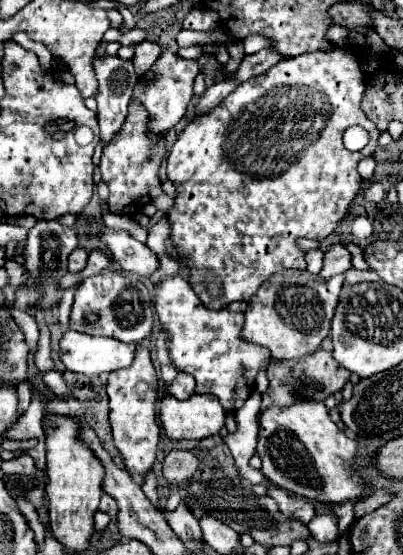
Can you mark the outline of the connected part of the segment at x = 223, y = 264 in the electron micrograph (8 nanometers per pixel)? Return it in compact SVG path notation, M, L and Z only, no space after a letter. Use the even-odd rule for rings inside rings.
M332 48L328 52L306 52L306 54L300 54L300 56L284 58L276 66L272 66L266 74L260 74L256 78L246 80L234 92L230 92L224 98L224 102L220 102L220 106L212 108L208 114L198 114L184 128L184 132L178 136L178 140L172 146L170 156L168 156L168 180L176 186L176 200L174 200L172 210L168 210L168 218L170 218L170 224L172 224L170 238L172 238L172 242L174 242L176 250L178 250L178 256L182 256L186 260L186 264L192 268L190 284L192 284L194 292L198 294L198 298L204 302L206 308L220 310L226 304L234 302L234 300L248 302L252 298L252 294L260 288L260 284L264 280L268 280L268 276L272 276L274 272L280 272L284 268L300 268L300 270L304 270L304 252L296 246L296 238L300 238L300 236L310 238L310 240L326 238L328 234L334 232L336 224L351 212L362 188L362 178L356 172L358 160L362 156L372 156L374 154L380 135L376 125L366 118L366 114L360 108L362 94L364 94L364 72L360 70L360 60L354 56L352 50ZM354 124L366 128L366 131L370 134L369 143L360 152L350 152L342 144L344 130L348 126L354 126ZM206 272L214 272L220 278L220 282L222 282L222 298L206 296L206 288L202 286L202 280L204 280Z

